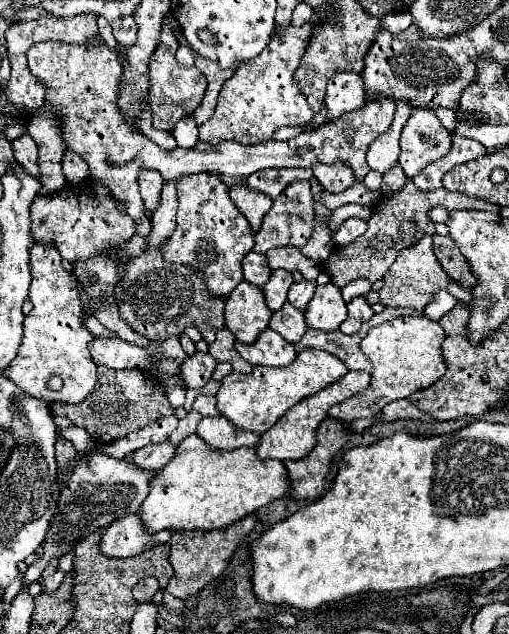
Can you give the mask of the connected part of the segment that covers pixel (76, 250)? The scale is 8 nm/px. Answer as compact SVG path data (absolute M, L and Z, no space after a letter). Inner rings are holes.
M91 178L81 184L67 184L49 196L37 196L31 204L31 222L33 240L55 242L61 256L69 262L89 260L89 256L107 248L121 246L135 234L135 222L117 210L111 190Z

